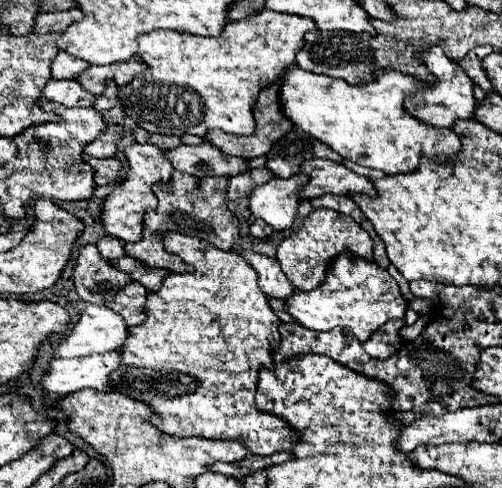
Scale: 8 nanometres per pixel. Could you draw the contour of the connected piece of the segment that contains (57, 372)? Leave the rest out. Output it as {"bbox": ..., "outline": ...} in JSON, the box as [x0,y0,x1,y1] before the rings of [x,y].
{"bbox":[42,352,122,394],"outline":[[[120,352],[96,354],[86,358],[62,360],[56,358],[48,364],[48,372],[42,378],[42,386],[50,394],[72,394],[84,388],[94,388],[100,392],[112,392],[110,376],[122,366]]]}

